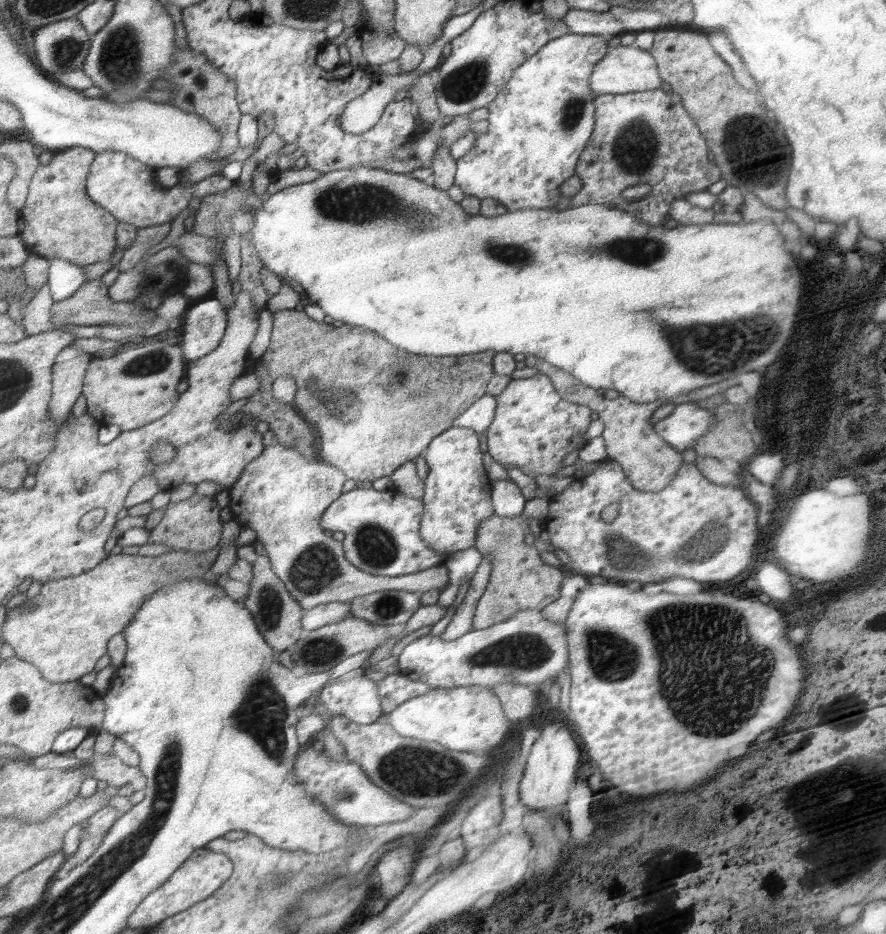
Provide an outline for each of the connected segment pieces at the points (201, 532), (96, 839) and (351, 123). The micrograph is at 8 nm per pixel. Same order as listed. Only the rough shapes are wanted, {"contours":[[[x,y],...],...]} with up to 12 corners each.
{"contours":[[[169,502],[147,544],[205,554],[223,536],[221,506]],[[115,808],[97,812],[81,838],[79,850],[55,878],[67,878],[103,844],[123,818]],[[425,72],[381,76],[343,114],[343,130],[373,130],[401,88]]]}

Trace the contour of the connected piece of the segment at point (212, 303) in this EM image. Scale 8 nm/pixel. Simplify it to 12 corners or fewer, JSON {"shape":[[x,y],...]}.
{"shape":[[221,300],[185,312],[189,362],[215,352],[229,330]]}

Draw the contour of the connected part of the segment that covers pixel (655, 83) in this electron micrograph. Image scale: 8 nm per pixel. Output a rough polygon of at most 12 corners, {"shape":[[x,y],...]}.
{"shape":[[611,48],[591,76],[603,94],[659,88],[649,50]]}

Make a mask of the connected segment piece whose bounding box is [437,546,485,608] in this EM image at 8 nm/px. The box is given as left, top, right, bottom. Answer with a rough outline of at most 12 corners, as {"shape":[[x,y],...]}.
{"shape":[[477,546],[451,554],[451,586],[437,604],[451,606],[463,580],[473,580],[485,554]]}

